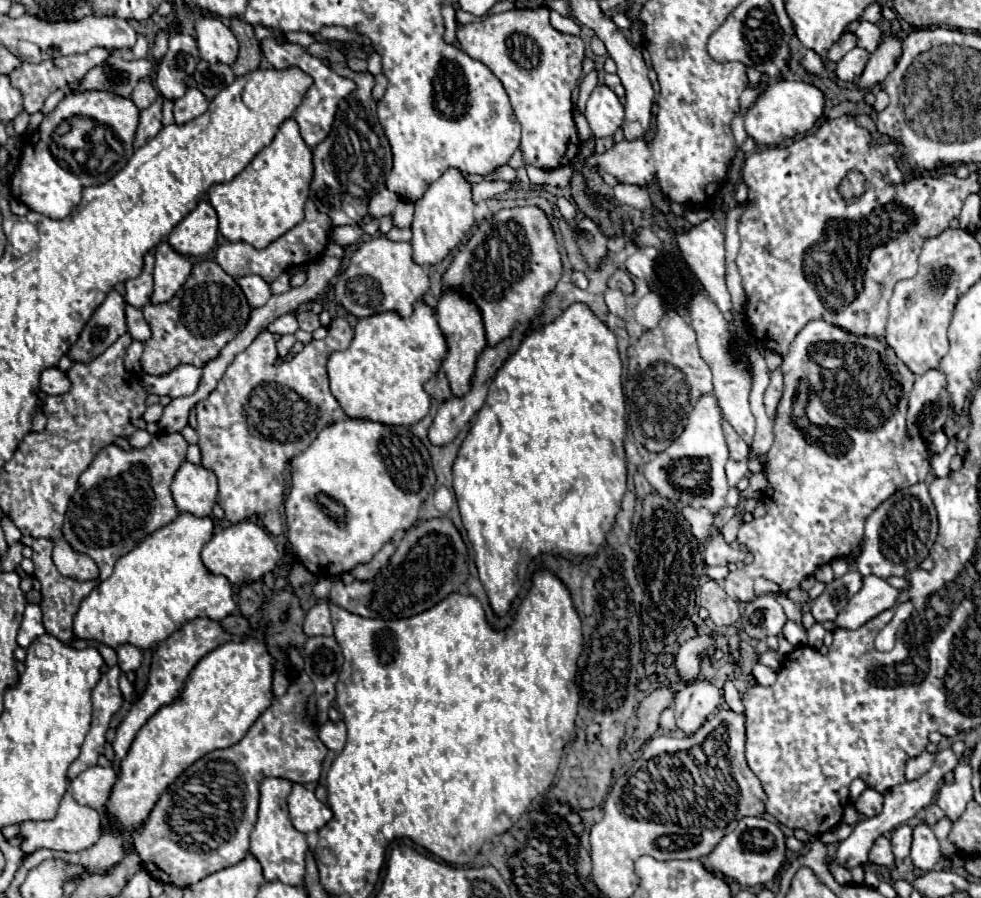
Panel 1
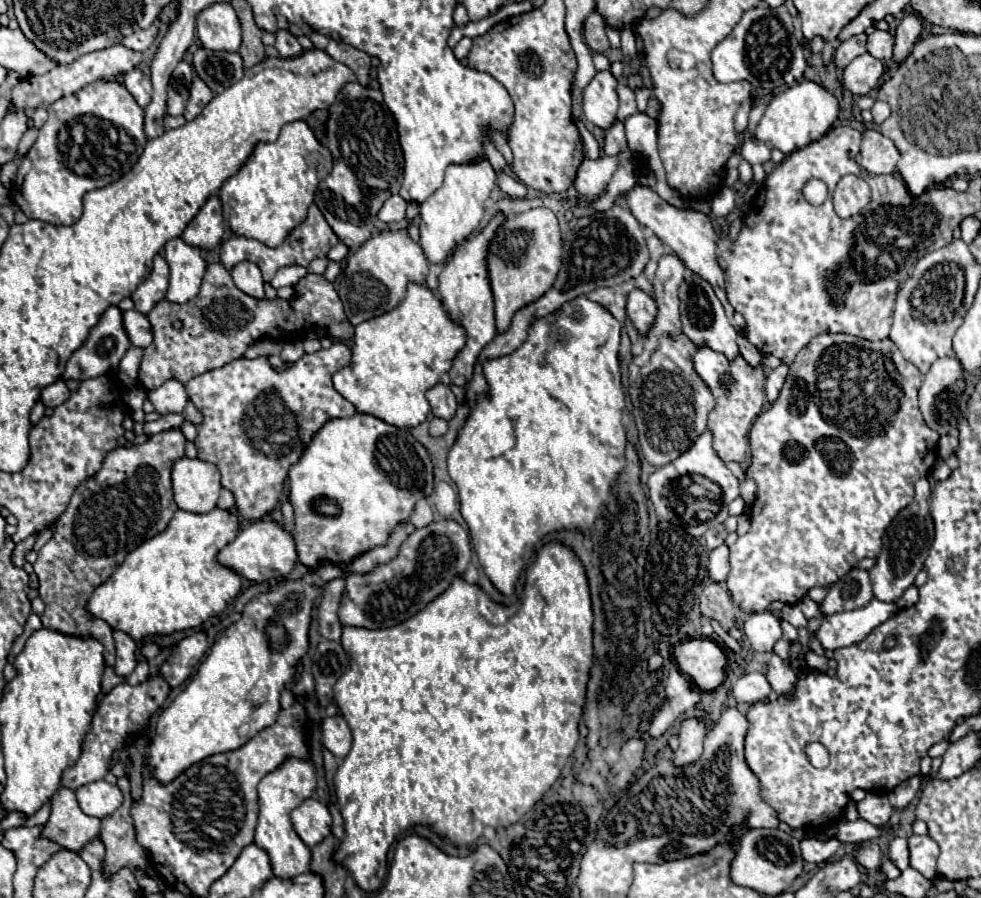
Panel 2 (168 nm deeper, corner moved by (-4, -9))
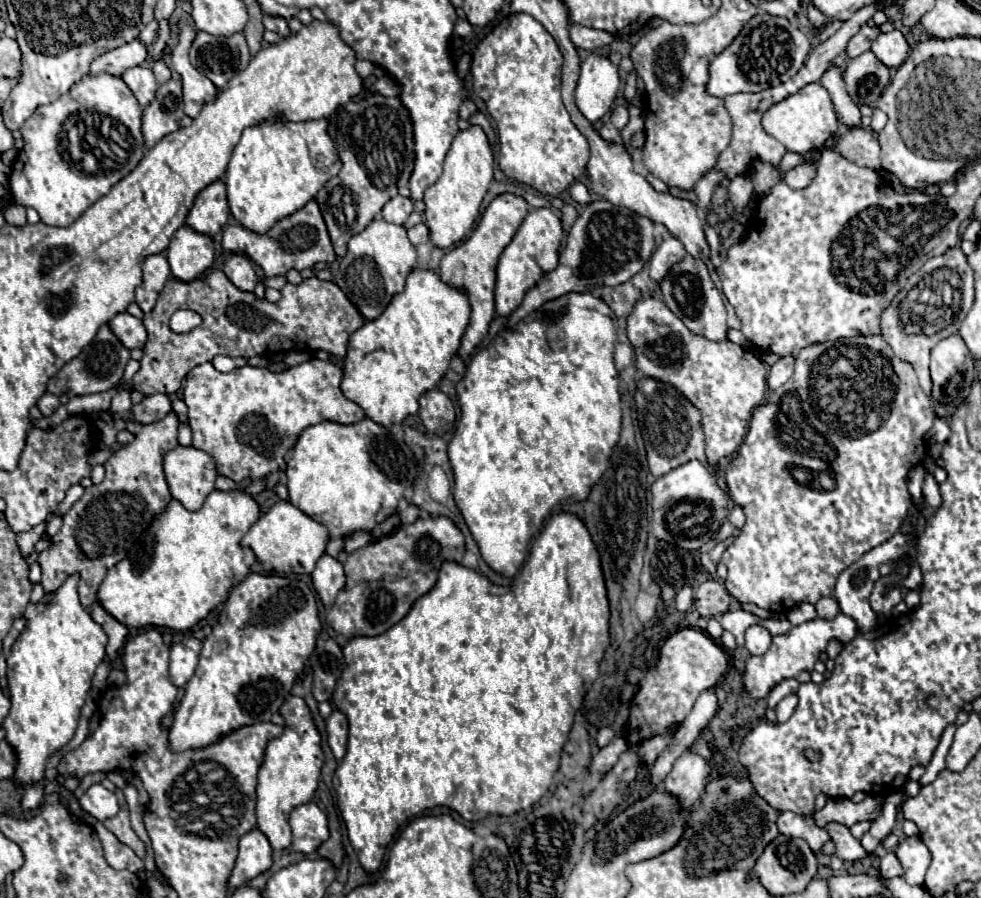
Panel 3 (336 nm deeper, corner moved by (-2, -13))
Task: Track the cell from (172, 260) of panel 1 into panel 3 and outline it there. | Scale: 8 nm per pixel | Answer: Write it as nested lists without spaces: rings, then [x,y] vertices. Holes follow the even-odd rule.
[[[183,225],[171,239],[167,249],[171,273],[181,281],[193,281],[203,269],[215,261],[215,245],[209,235]]]

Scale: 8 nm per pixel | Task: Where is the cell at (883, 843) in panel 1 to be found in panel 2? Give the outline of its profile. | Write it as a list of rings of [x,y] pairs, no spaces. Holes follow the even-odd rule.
[[[871,843],[871,845],[867,845],[867,847],[861,847],[861,849],[857,849],[857,853],[855,853],[857,863],[863,865],[867,871],[877,871],[877,869],[881,869],[883,857],[885,857],[885,853],[883,853],[883,849],[881,849],[877,843]]]

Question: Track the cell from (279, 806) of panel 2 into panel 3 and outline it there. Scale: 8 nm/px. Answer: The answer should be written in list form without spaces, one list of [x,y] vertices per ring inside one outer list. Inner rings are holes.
[[[287,695],[279,713],[285,719],[285,731],[267,743],[257,775],[257,827],[265,831],[275,851],[283,851],[291,845],[291,827],[287,821],[289,813],[293,811],[293,807],[309,803],[313,799],[325,761],[325,755],[321,751],[321,735],[315,727],[307,703],[301,697]]]

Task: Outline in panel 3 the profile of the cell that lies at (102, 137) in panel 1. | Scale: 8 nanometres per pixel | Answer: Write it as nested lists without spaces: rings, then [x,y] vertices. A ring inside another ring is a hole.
[[[89,73],[75,83],[69,93],[61,95],[49,105],[37,107],[21,125],[21,135],[25,145],[17,153],[9,177],[13,199],[23,207],[33,207],[43,223],[57,227],[67,227],[99,197],[107,195],[117,181],[137,167],[137,163],[143,159],[145,147],[141,135],[141,105],[123,79],[109,73]]]

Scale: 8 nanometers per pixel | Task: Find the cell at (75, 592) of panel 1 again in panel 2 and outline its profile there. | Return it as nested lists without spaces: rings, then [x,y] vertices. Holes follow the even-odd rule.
[[[163,431],[163,433],[151,435],[151,439],[141,445],[117,447],[109,451],[103,461],[103,469],[77,487],[67,511],[57,519],[53,537],[43,545],[43,549],[39,551],[39,559],[33,565],[39,577],[39,597],[45,601],[45,611],[41,615],[43,627],[63,635],[97,639],[105,647],[103,657],[107,659],[107,665],[115,663],[113,633],[103,621],[91,619],[85,611],[85,605],[91,593],[113,575],[113,571],[125,561],[125,557],[135,547],[139,547],[143,541],[167,529],[173,513],[179,509],[177,503],[173,501],[171,469],[177,459],[185,457],[185,443],[187,439],[183,437],[181,431]]]

